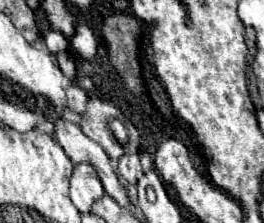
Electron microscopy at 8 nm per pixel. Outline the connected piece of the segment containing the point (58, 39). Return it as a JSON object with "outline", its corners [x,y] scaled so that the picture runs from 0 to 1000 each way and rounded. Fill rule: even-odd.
{"outline":[[[189,135],[174,161],[167,161],[167,188],[174,188],[174,215],[197,233],[197,242],[220,242],[235,224],[258,224],[258,170],[220,143],[220,135]]]}

